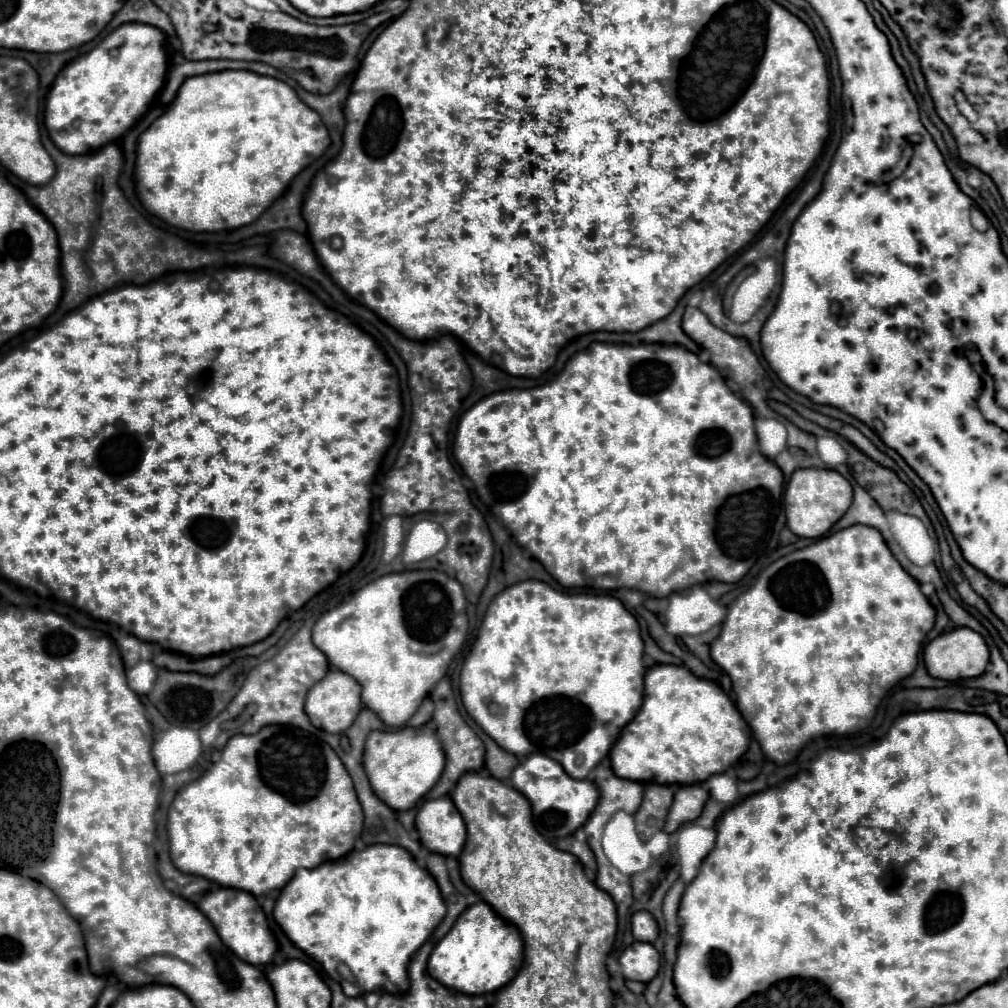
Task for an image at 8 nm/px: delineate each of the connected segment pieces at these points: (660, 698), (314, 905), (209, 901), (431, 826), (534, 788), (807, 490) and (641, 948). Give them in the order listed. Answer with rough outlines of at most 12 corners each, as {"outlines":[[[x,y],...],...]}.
{"outlines":[[[656,664],[610,758],[620,778],[702,782],[750,744],[730,696]],[[406,848],[296,870],[274,918],[348,996],[404,994],[446,904]],[[206,892],[198,908],[248,964],[278,948],[250,892]],[[450,796],[416,816],[422,844],[458,856],[466,824]],[[546,754],[526,756],[510,784],[530,800],[552,844],[598,804],[594,782]],[[800,468],[784,492],[786,524],[820,538],[852,502],[840,472]],[[632,942],[620,956],[628,980],[650,982],[660,970],[652,944]]]}

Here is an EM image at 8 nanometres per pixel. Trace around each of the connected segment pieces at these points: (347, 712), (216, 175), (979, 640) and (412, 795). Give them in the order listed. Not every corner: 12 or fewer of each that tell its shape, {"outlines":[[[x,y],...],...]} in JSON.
{"outlines":[[[328,670],[310,688],[316,728],[344,732],[362,708],[360,684]],[[192,76],[138,140],[146,210],[252,224],[328,146],[286,82]],[[966,626],[924,648],[934,678],[980,676],[990,650]],[[430,726],[372,730],[364,770],[394,810],[414,808],[446,764]]]}

